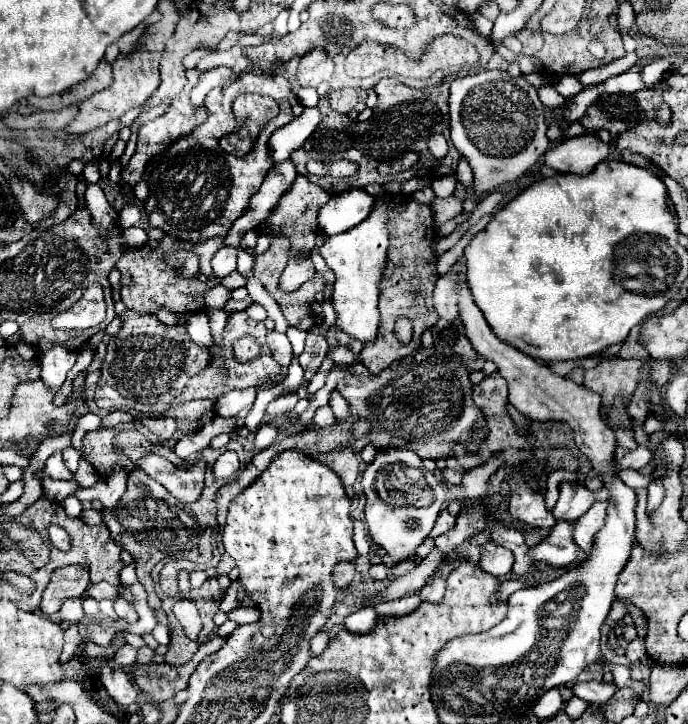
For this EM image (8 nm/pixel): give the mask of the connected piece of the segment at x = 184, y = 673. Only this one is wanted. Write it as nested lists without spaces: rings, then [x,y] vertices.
[[[215,635],[207,643],[201,643],[197,653],[185,665],[167,665],[167,663],[149,663],[139,665],[133,675],[135,683],[141,687],[145,701],[161,703],[171,699],[175,693],[187,689],[189,675],[197,669],[203,657],[215,653],[225,643],[225,637]]]

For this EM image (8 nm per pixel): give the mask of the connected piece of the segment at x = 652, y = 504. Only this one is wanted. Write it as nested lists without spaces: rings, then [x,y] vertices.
[[[651,477],[649,485],[647,485],[647,513],[649,513],[649,515],[661,505],[663,497],[665,497],[663,481],[659,481],[657,477]]]

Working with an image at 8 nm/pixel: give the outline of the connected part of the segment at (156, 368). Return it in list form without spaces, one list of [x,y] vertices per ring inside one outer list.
[[[127,309],[121,321],[121,331],[107,345],[99,385],[113,385],[123,397],[139,403],[171,403],[189,377],[201,373],[209,365],[211,355],[205,347],[191,343],[191,339],[175,341],[169,337],[169,329],[153,315],[141,315]]]

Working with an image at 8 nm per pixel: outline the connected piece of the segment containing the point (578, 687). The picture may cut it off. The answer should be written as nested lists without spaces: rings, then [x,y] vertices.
[[[583,681],[569,687],[569,695],[581,697],[587,703],[607,703],[611,695],[615,693],[615,685],[611,683],[599,683],[599,681]]]

